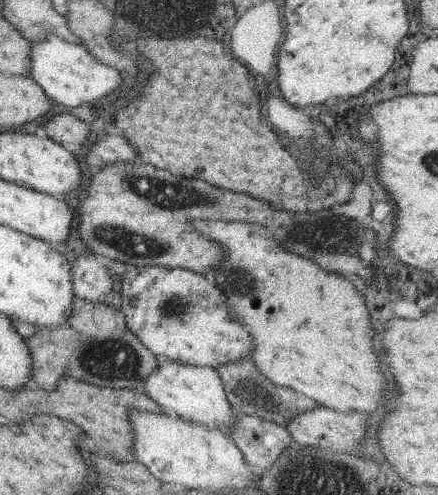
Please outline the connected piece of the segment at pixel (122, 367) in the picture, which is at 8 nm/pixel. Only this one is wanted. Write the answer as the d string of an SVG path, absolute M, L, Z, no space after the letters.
M73 296L71 316L57 328L37 328L36 334L29 339L24 338L32 359L33 371L29 375L31 385L36 389L52 391L61 377L74 378L84 383L94 383L110 389L138 387L138 383L151 371L157 369L158 358L147 351L141 341L125 326L125 319L120 310L106 303L87 301Z

